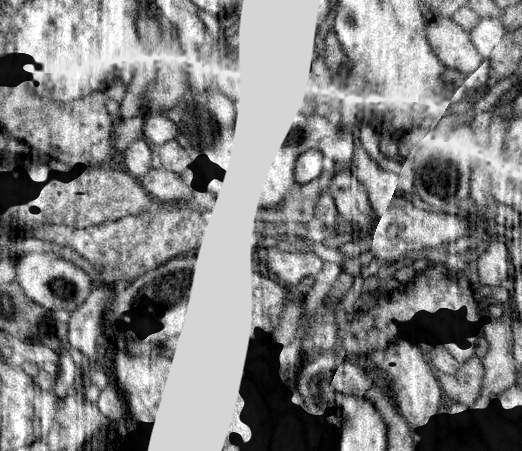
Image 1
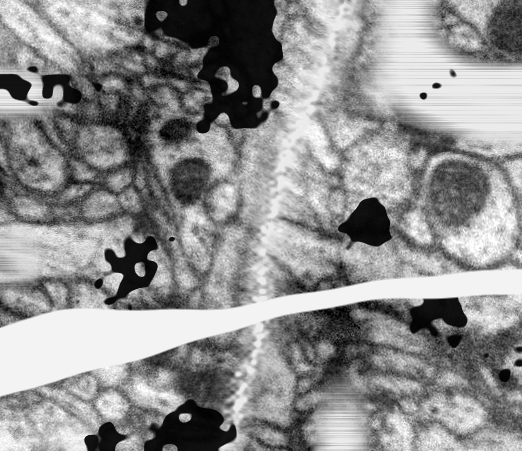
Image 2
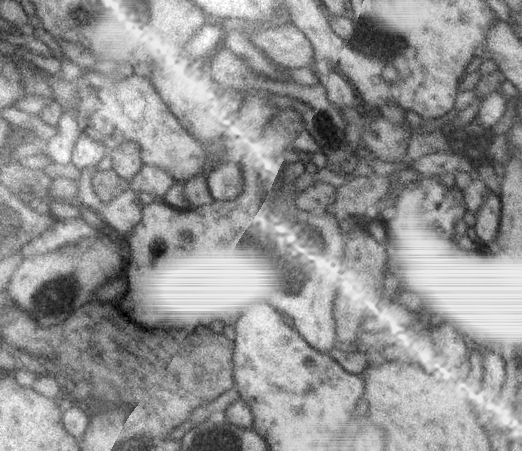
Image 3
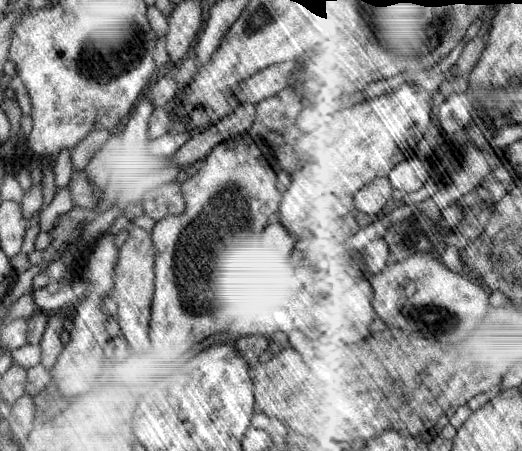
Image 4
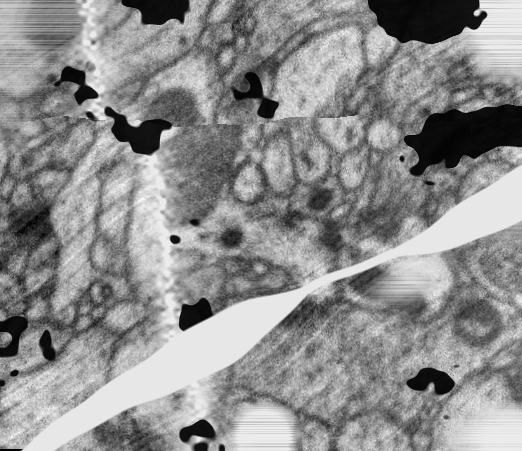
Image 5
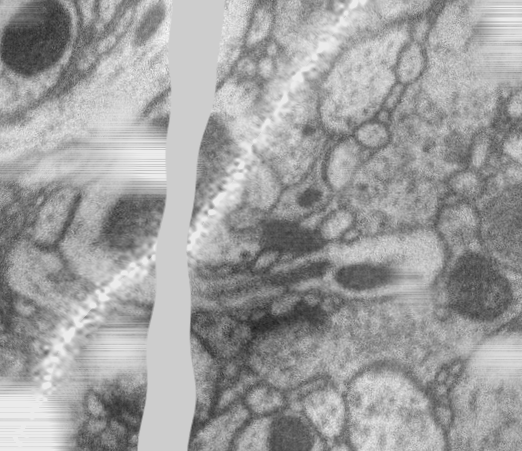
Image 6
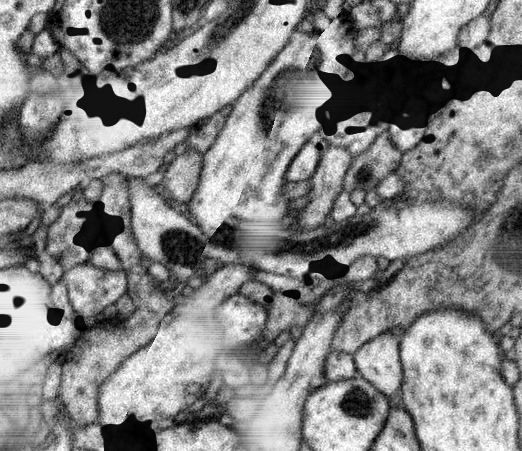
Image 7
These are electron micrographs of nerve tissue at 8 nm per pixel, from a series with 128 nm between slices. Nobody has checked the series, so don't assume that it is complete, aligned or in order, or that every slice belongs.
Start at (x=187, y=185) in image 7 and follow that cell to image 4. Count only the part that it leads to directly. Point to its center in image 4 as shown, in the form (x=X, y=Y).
(x=133, y=287)

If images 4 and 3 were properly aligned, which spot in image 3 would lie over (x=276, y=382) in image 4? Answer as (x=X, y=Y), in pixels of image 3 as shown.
(x=210, y=363)

